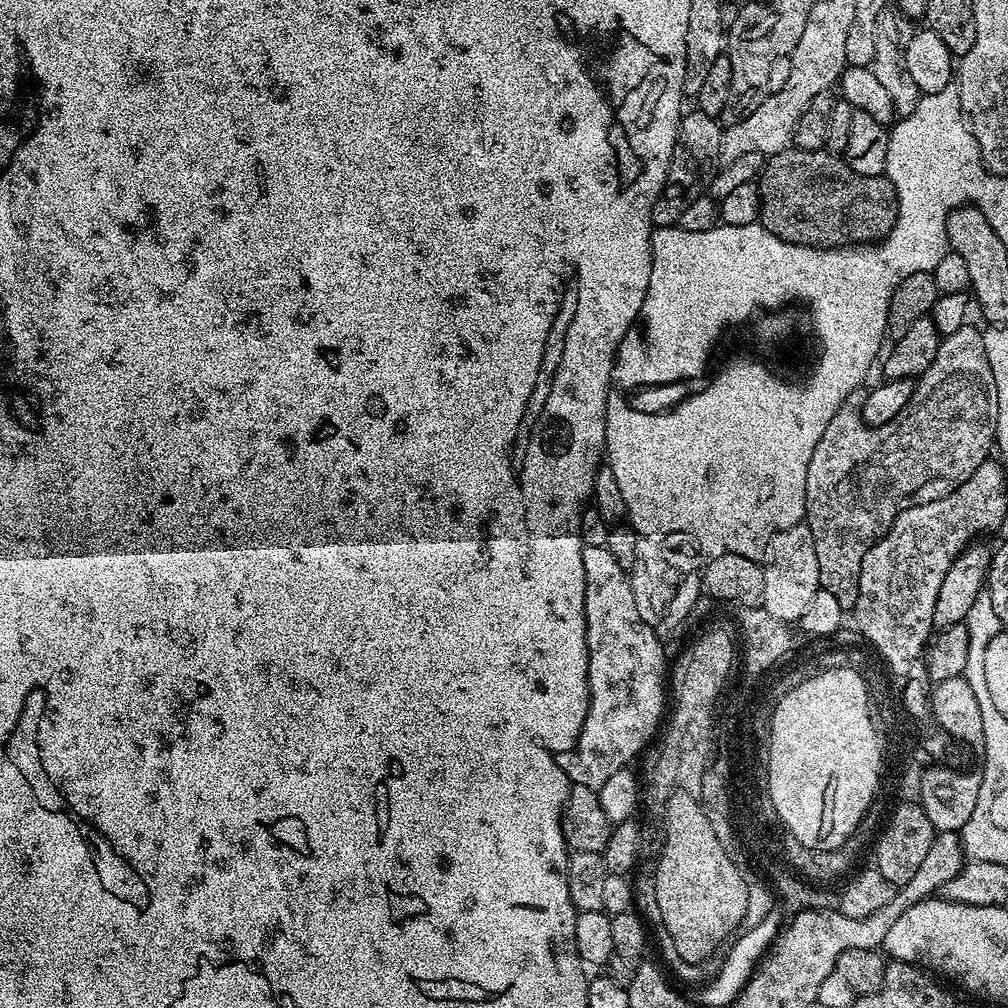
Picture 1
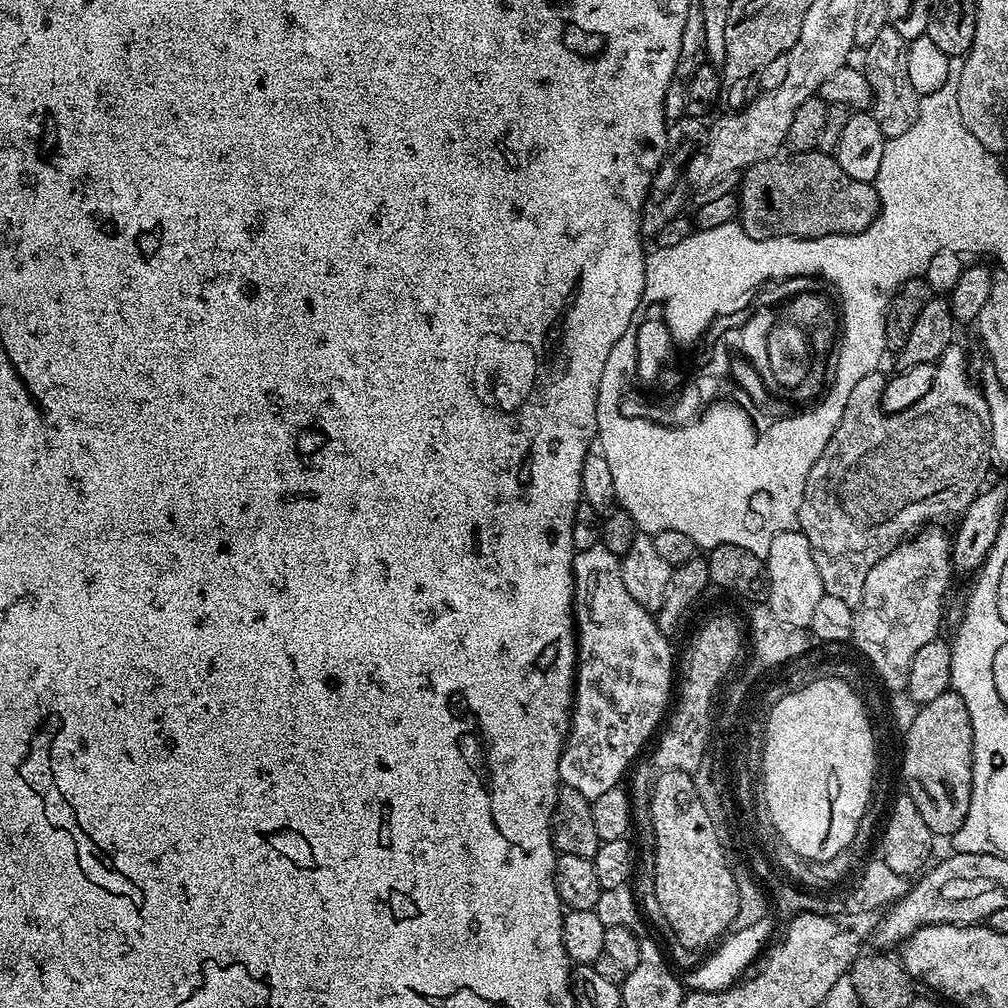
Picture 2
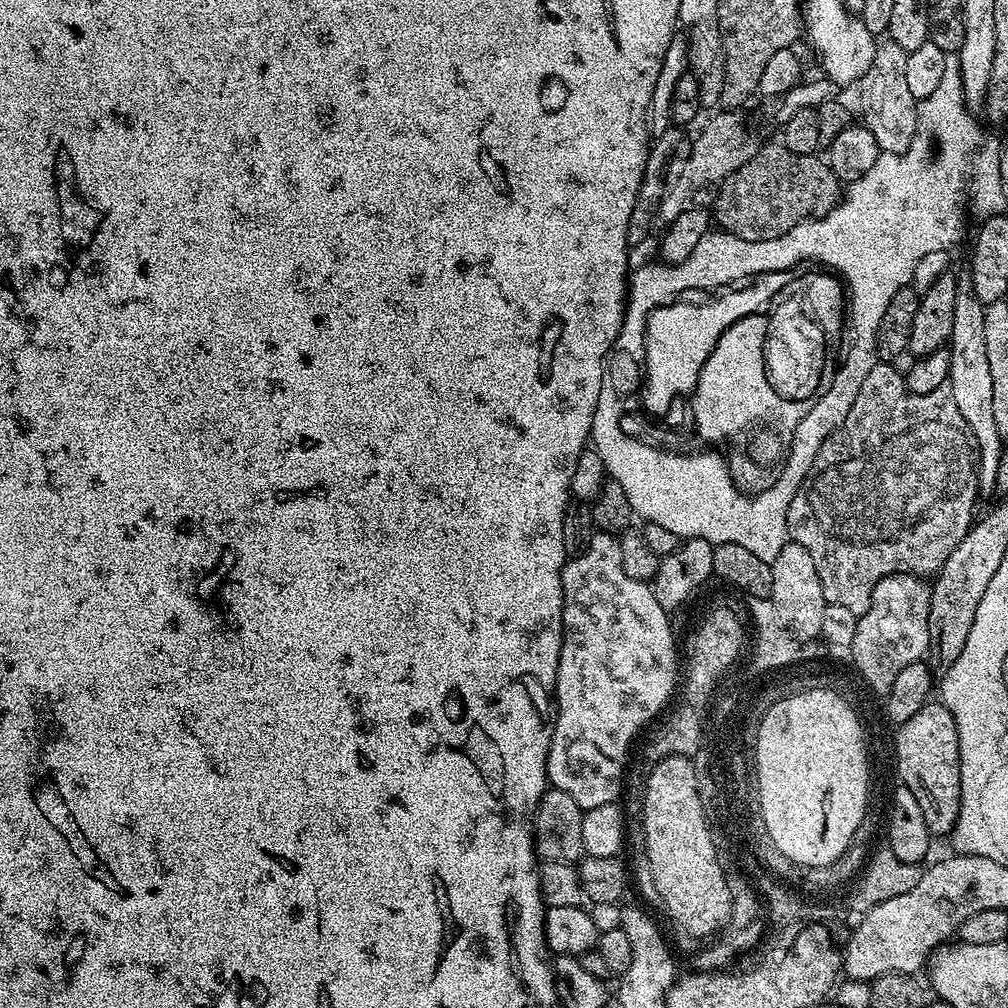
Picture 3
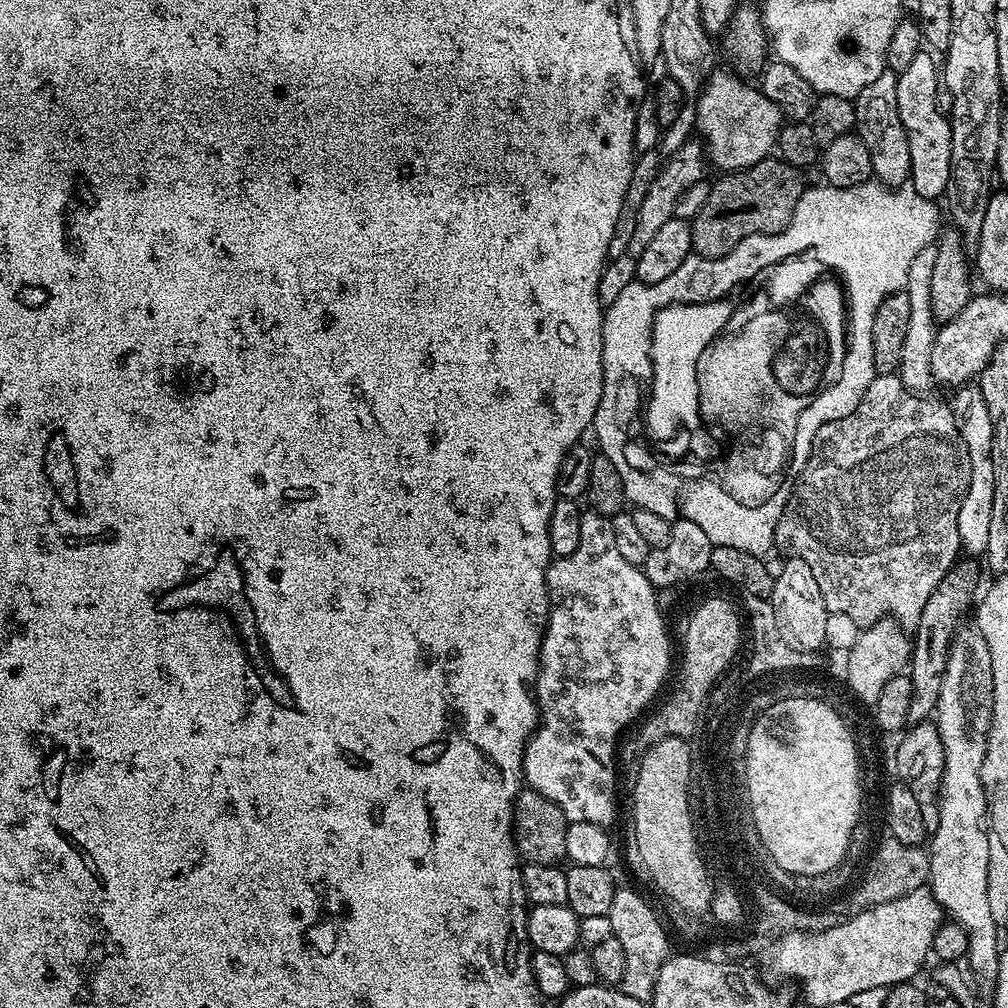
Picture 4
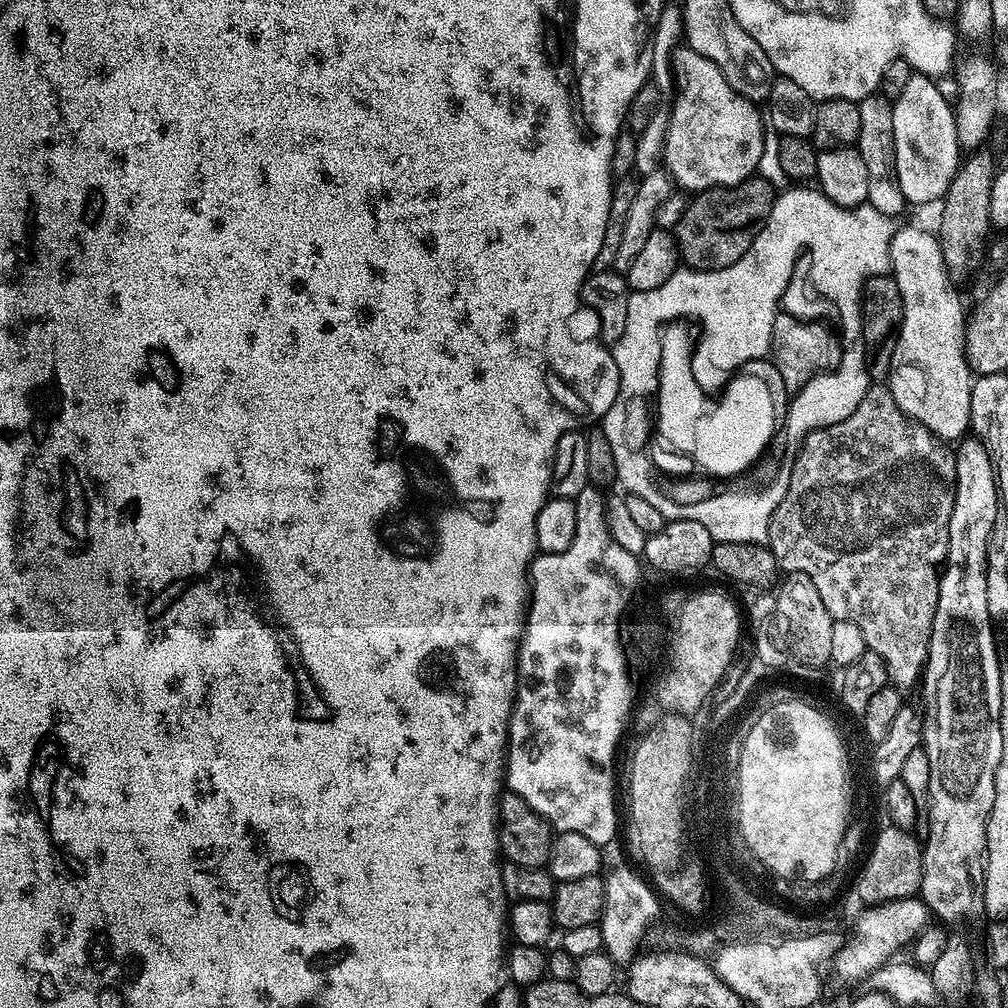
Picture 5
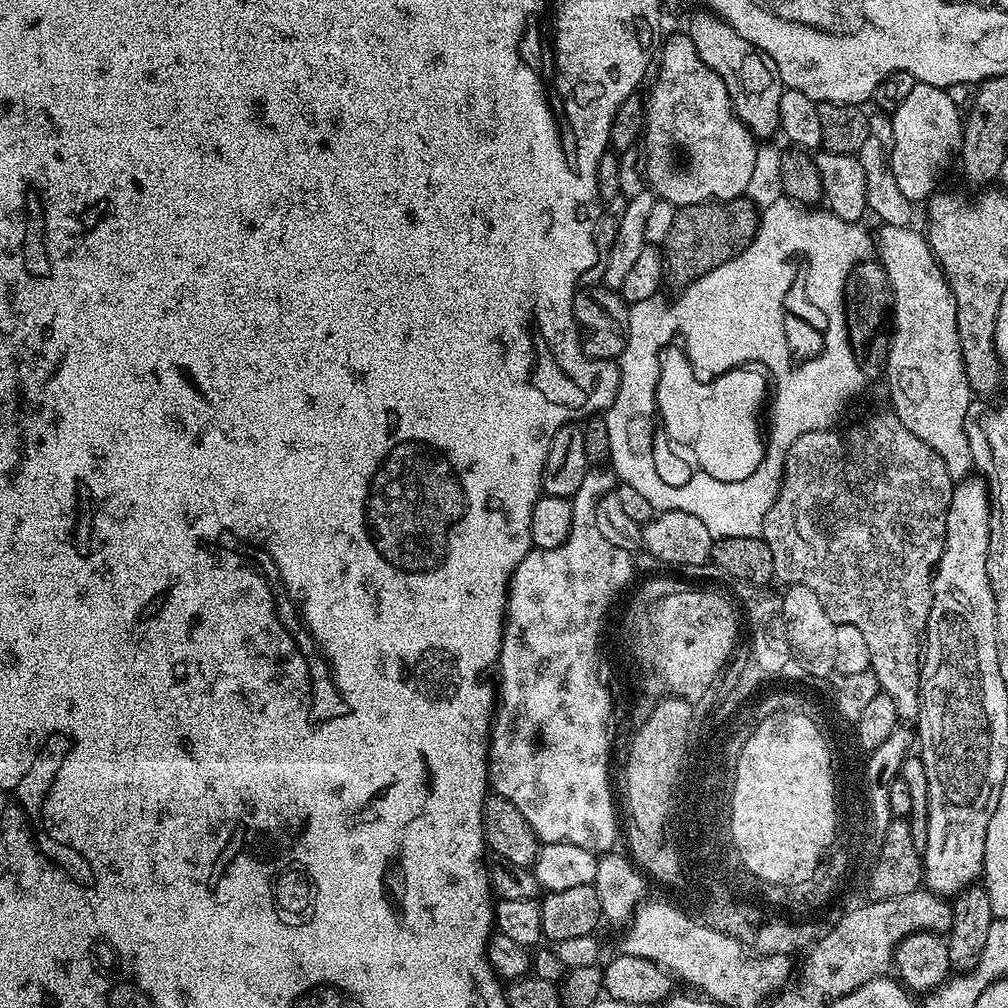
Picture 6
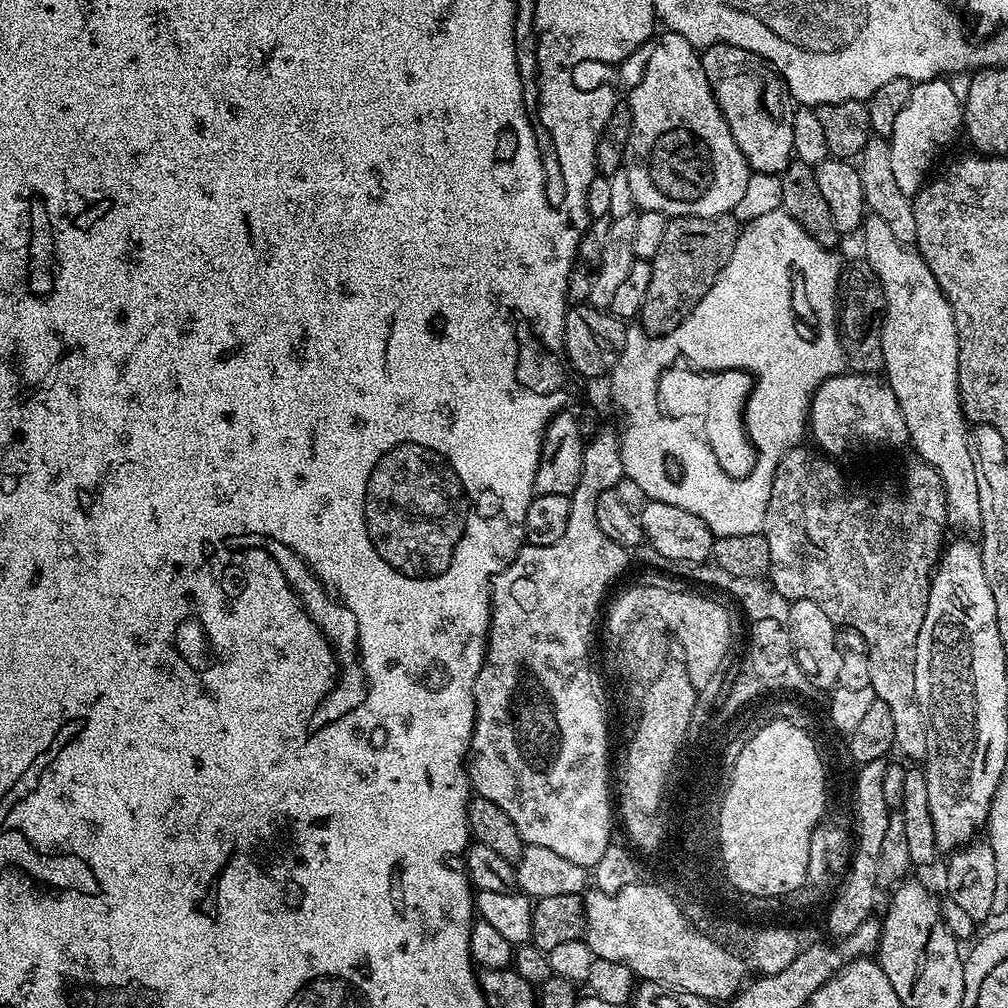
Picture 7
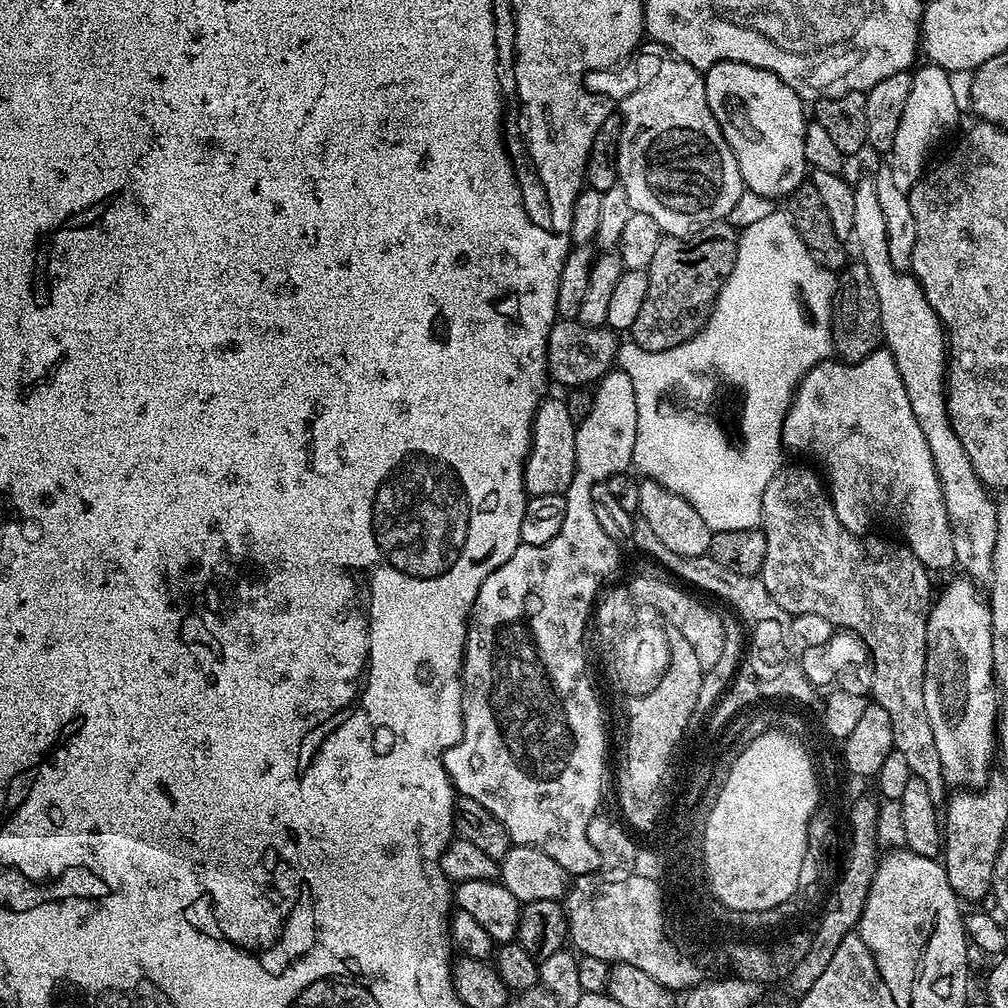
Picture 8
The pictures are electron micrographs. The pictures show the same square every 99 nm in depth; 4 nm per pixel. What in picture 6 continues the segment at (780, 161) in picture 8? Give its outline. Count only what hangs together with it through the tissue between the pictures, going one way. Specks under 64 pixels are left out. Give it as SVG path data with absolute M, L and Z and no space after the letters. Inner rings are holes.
M700 10L700 13L689 22L686 35L692 39L700 61L710 66L710 70L714 70L718 78L722 78L728 97L732 99L732 109L736 112L736 117L753 136L763 138L777 135L776 104L780 101L782 85L768 57L759 52L753 44L746 42L746 38L739 36L719 16L707 10Z

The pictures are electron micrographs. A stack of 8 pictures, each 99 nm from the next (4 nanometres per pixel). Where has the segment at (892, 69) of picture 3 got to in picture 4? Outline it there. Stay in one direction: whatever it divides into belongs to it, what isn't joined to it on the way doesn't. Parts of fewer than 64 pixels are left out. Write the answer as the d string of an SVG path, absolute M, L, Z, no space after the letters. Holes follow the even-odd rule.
M885 70L854 98L855 135L860 136L862 142L866 142L866 150L870 150L873 177L889 186L903 185L911 170L910 142L907 141L907 130L903 128L902 118L898 114L897 89L897 73Z

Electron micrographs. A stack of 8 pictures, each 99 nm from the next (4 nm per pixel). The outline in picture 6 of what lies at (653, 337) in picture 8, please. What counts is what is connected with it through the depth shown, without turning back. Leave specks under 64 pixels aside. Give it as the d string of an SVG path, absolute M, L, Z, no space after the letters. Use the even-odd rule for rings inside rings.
M747 198L677 207L674 226L670 226L670 234L666 234L662 245L667 283L693 284L698 278L710 274L710 270L730 262L756 237L759 225L760 212Z

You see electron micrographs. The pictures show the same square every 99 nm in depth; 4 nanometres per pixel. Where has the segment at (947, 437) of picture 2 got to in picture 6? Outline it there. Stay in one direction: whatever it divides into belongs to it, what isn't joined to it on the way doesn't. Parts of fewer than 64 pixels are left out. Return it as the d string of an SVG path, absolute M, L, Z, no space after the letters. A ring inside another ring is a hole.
M885 410L877 416L869 418L865 424L856 424L848 428L839 436L833 430L807 432L790 446L784 463L784 476L780 480L780 492L764 515L764 531L762 539L766 546L770 546L770 554L774 554L775 579L781 580L784 586L801 584L814 590L818 594L818 602L822 602L822 610L830 614L830 618L837 624L855 626L862 638L866 638L866 646L870 646L872 662L870 671L876 675L880 683L880 691L884 692L894 701L894 710L898 710L901 721L916 722L920 719L920 662L922 659L922 645L924 631L930 618L932 605L932 577L936 566L940 562L940 555L946 542L946 514L950 510L954 477L950 470L946 470L946 462L922 438L906 430L904 423L891 411Z

